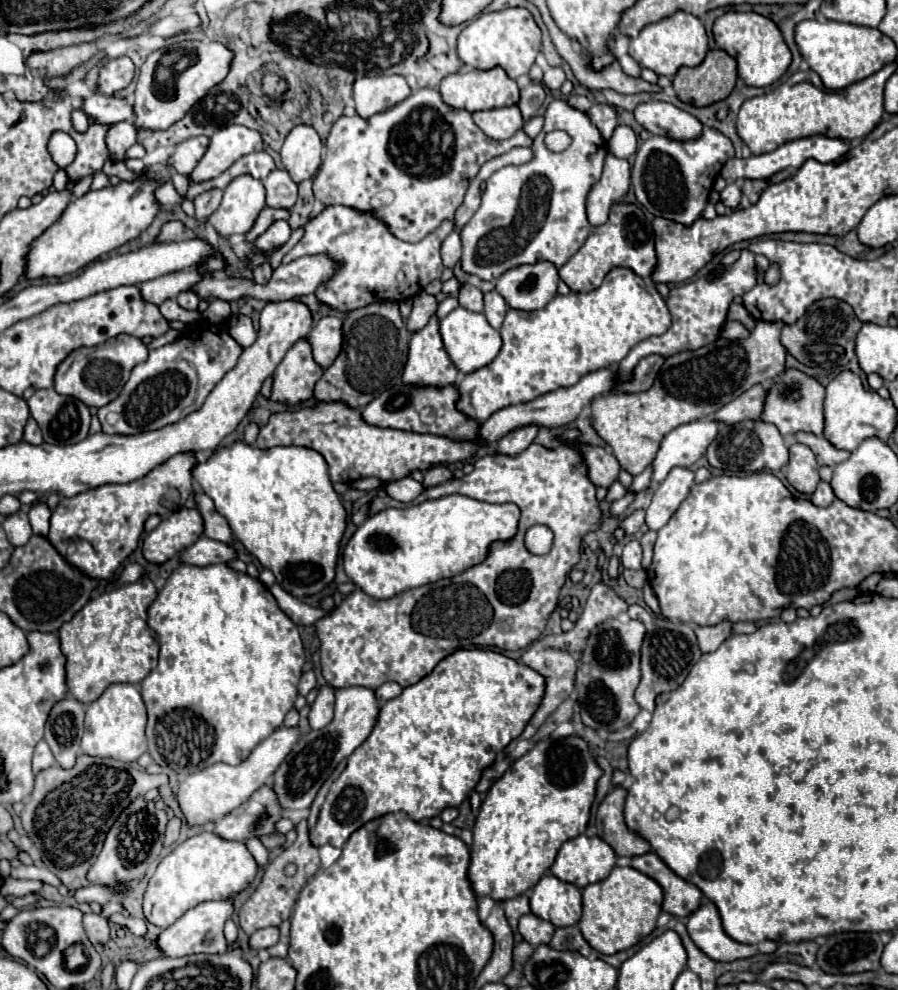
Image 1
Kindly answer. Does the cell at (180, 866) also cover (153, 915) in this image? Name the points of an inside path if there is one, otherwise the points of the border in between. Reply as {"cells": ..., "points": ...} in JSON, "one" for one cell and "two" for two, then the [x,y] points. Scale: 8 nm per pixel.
{"cells":"one","points":[[171,889]]}

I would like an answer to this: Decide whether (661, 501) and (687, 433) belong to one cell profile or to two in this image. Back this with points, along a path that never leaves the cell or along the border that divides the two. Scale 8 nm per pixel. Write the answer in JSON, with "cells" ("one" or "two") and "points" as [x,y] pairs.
{"cells":"two","points":[[654,487],[660,485],[666,479],[666,476],[670,473],[670,470],[672,468],[694,468]]}

